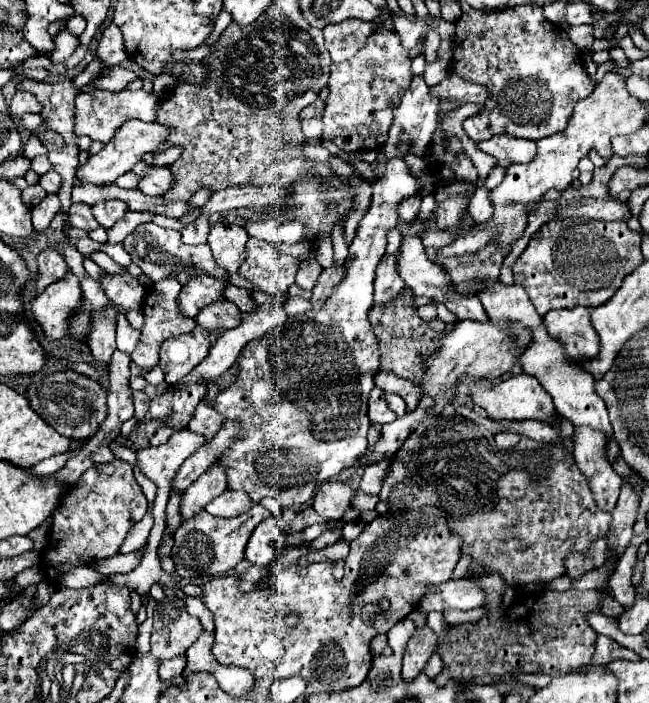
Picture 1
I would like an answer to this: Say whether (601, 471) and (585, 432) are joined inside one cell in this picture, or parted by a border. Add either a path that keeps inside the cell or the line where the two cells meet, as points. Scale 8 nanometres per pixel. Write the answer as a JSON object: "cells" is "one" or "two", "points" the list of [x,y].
{"cells":"one","points":[[589,454]]}

